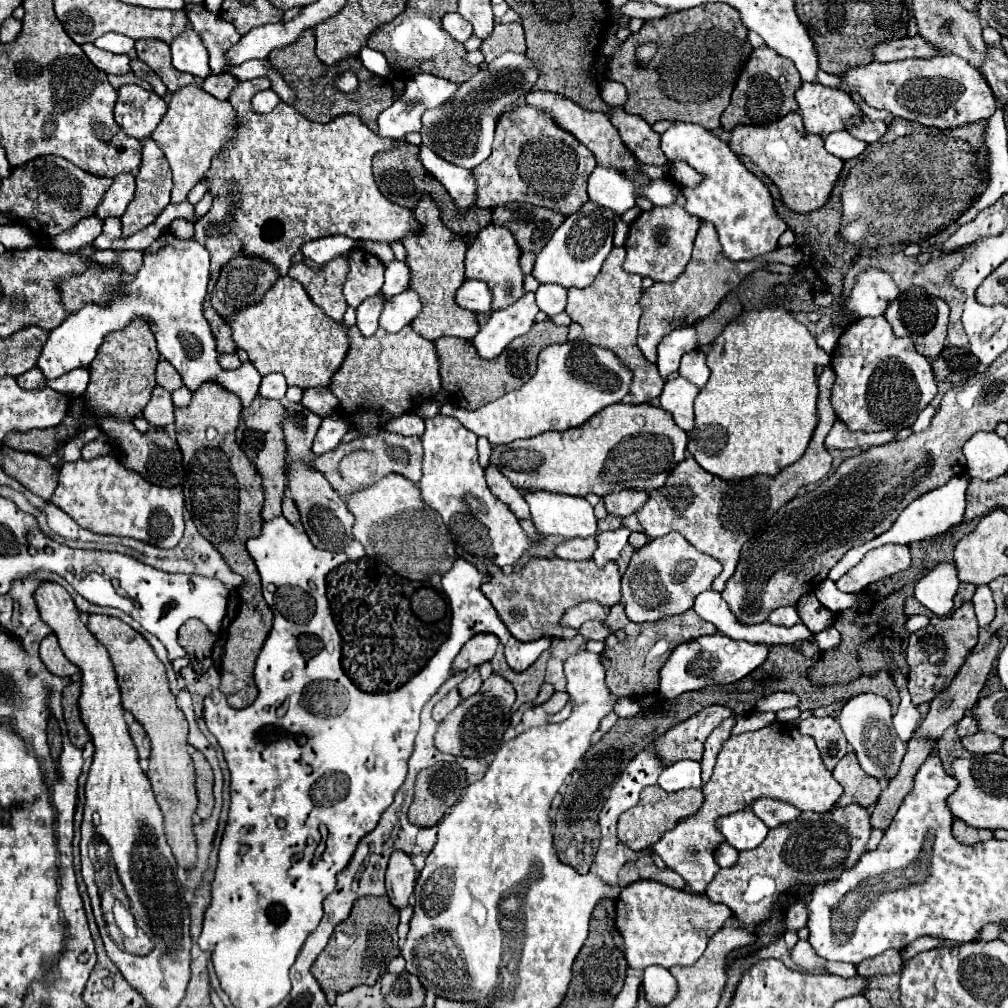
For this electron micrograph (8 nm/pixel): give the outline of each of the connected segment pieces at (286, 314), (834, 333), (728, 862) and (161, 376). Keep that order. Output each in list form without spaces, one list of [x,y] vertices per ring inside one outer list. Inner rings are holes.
[[[282,276],[256,302],[228,316],[232,340],[242,348],[260,374],[282,372],[290,386],[328,386],[348,352],[346,326],[328,318],[308,296],[304,286],[290,276]]]
[[[830,324],[820,336],[816,336],[816,342],[818,342],[818,346],[822,350],[826,350],[828,354],[832,354],[842,332],[844,332],[844,328],[840,328],[840,324]]]
[[[720,844],[716,848],[716,862],[722,866],[722,868],[728,868],[728,866],[734,866],[738,860],[738,850],[732,848],[730,844]]]
[[[164,358],[158,360],[158,368],[156,368],[156,384],[162,386],[162,388],[166,388],[168,392],[174,392],[176,388],[184,386],[184,384],[182,384],[182,376],[180,376],[180,374],[176,372],[176,368],[174,368],[168,360],[164,360]]]

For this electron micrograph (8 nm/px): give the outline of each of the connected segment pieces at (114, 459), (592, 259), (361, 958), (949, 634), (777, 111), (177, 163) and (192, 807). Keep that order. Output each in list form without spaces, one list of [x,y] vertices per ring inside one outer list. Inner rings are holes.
[[[116,454],[98,456],[96,460],[64,462],[52,504],[70,514],[86,530],[96,534],[130,536],[160,548],[174,548],[184,532],[182,488],[150,484],[138,472],[124,468]]]
[[[588,200],[578,212],[568,216],[562,222],[562,226],[552,234],[544,250],[538,254],[532,274],[540,284],[554,282],[564,288],[590,286],[592,280],[598,276],[604,258],[612,250],[614,224],[616,224],[614,212],[608,212],[608,208],[600,208],[598,204],[592,204],[592,200]]]
[[[362,896],[356,900],[350,916],[336,926],[328,946],[312,964],[312,976],[324,990],[328,1004],[334,1004],[338,992],[348,992],[360,984],[372,986],[386,972],[390,960],[400,954],[396,928],[398,910],[392,908],[388,896]]]
[[[964,602],[958,610],[950,616],[932,616],[930,624],[910,634],[906,646],[906,664],[908,664],[908,690],[912,694],[912,704],[930,702],[940,690],[944,690],[952,676],[964,662],[964,656],[976,646],[978,642],[978,624],[974,616],[972,602]]]
[[[768,46],[754,48],[752,56],[748,58],[748,64],[742,68],[742,74],[736,82],[736,88],[732,92],[732,102],[722,114],[722,128],[732,130],[738,124],[770,124],[788,112],[798,110],[798,104],[794,100],[794,92],[800,88],[802,80],[792,64],[792,60],[782,58]],[[784,76],[784,82],[778,82]]]
[[[196,84],[184,86],[172,94],[168,112],[152,132],[152,138],[166,154],[166,160],[170,162],[174,178],[172,202],[184,202],[190,188],[194,188],[196,182],[204,180],[204,172],[208,172],[212,158],[216,156],[216,152],[232,144],[238,126],[240,124],[236,120],[236,110],[230,106],[230,102],[216,100],[212,94],[204,92]]]
[[[90,614],[88,628],[94,632],[98,642],[110,654],[110,660],[118,676],[124,708],[130,710],[134,718],[148,732],[148,738],[152,742],[148,780],[152,784],[158,806],[164,814],[164,828],[166,828],[166,838],[172,848],[172,854],[178,860],[178,866],[182,866],[188,872],[196,864],[196,850],[198,850],[196,836],[192,830],[194,828],[192,816],[198,806],[196,786],[194,786],[196,772],[194,772],[192,756],[188,754],[188,722],[180,712],[176,704],[176,696],[168,686],[166,668],[154,654],[152,646],[146,642],[146,638],[140,632],[136,632],[132,626],[124,624],[120,618]]]

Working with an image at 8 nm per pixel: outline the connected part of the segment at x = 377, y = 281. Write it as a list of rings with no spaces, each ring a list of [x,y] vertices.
[[[354,248],[348,254],[350,272],[344,282],[344,296],[350,308],[356,308],[364,298],[380,292],[384,284],[384,264],[370,252]]]

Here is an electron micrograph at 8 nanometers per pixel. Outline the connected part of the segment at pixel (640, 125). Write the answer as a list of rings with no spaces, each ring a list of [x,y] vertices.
[[[612,106],[610,122],[618,128],[622,142],[634,152],[634,156],[642,164],[662,166],[666,164],[666,156],[660,150],[660,134],[656,134],[648,122],[640,120],[636,114],[628,114],[622,108]]]

